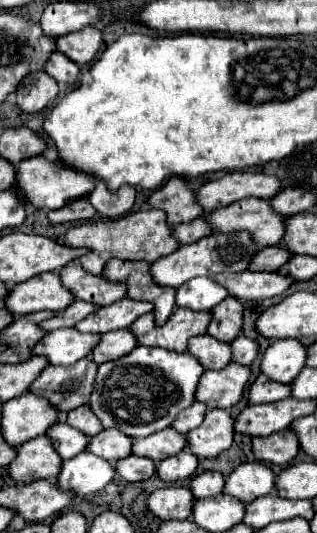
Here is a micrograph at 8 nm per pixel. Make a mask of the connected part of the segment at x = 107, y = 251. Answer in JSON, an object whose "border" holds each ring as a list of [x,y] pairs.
{"border":[[[142,209],[132,211],[120,219],[106,221],[86,221],[78,227],[68,229],[64,237],[64,245],[70,247],[88,247],[90,253],[80,257],[80,265],[94,275],[100,275],[106,267],[108,259],[130,259],[130,261],[148,261],[154,263],[160,257],[170,255],[180,247],[176,237],[172,237],[172,227],[166,223],[166,213],[160,209]]]}

